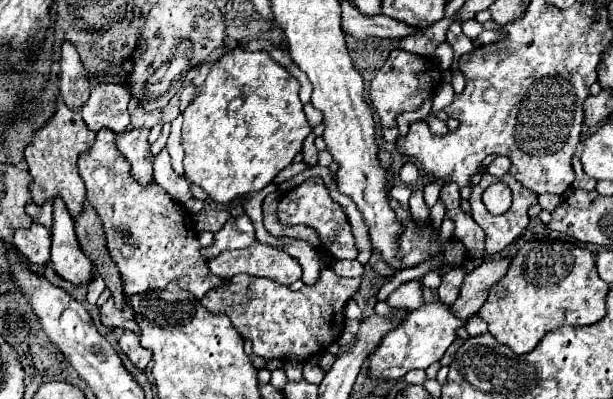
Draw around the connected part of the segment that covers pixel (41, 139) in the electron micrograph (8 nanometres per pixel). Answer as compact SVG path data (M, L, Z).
M58 97L58 111L52 117L48 125L44 125L40 131L36 131L32 143L26 147L26 163L28 171L32 175L32 199L36 205L52 203L54 199L62 199L66 203L66 209L70 211L72 219L76 219L84 209L84 197L86 189L78 175L78 157L94 145L96 133L88 131L80 111L72 111L66 107L62 97Z

